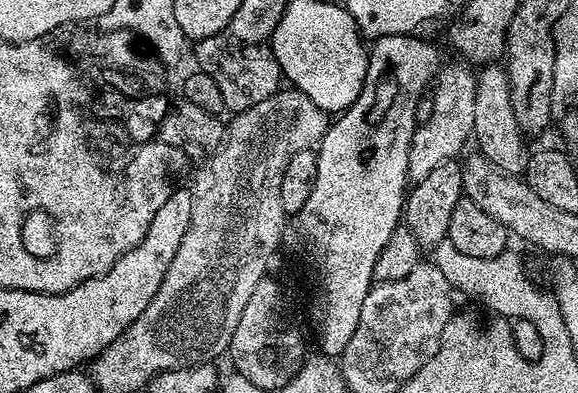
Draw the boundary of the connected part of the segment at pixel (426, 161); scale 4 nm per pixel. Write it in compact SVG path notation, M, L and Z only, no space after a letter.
M451 64L448 68L446 65L437 77L437 83L433 88L433 115L427 122L416 127L413 142L409 146L408 181L414 182L425 178L441 162L456 159L460 155L458 152L466 146L467 140L469 144L472 139L475 131L473 102L477 76L470 67L459 64Z

